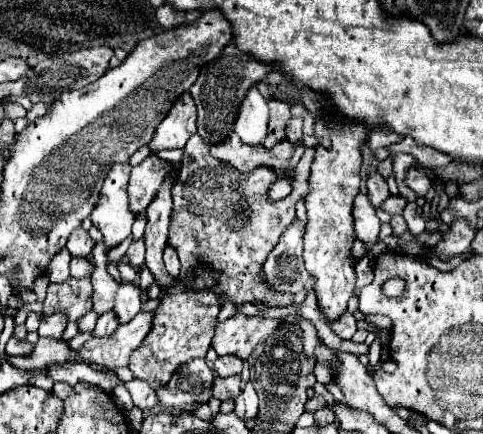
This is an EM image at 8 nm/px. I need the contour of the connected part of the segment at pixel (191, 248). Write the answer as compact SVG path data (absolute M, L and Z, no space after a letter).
M193 135L187 145L185 145L185 155L183 155L183 165L179 171L179 179L175 187L172 187L171 194L173 208L168 232L167 244L171 245L180 261L180 279L193 279L193 277L203 277L207 281L207 287L215 291L215 295L227 295L235 305L243 305L247 301L261 301L269 307L279 305L291 305L293 295L289 293L275 293L271 291L265 281L263 281L263 259L269 255L269 251L275 247L283 231L289 227L289 223L295 221L295 205L297 201L305 199L309 189L309 171L311 163L315 157L315 147L309 147L305 155L301 157L297 169L295 169L295 179L293 179L293 193L277 203L267 201L267 189L271 183L275 183L275 175L271 169L261 167L249 175L235 171L231 165L215 159L209 153L209 147L203 143L199 135Z

